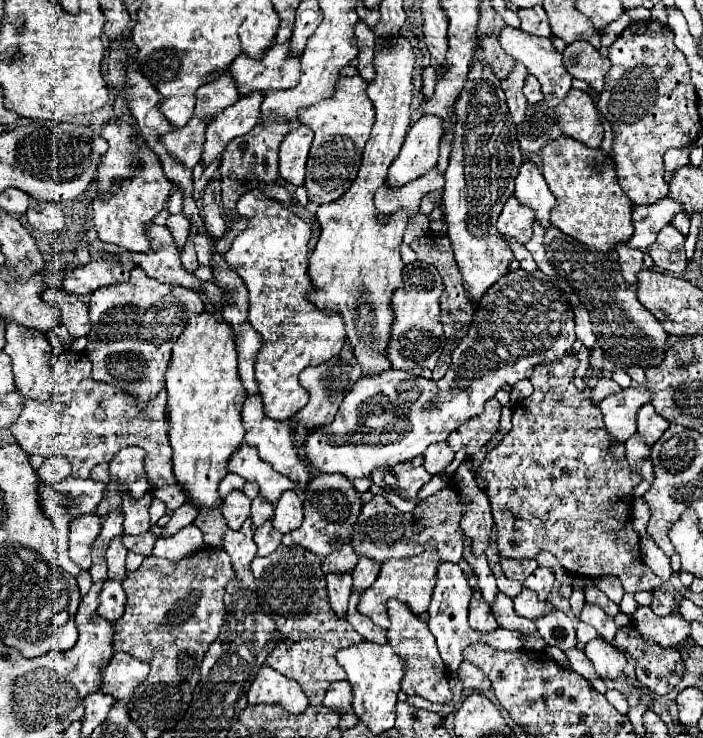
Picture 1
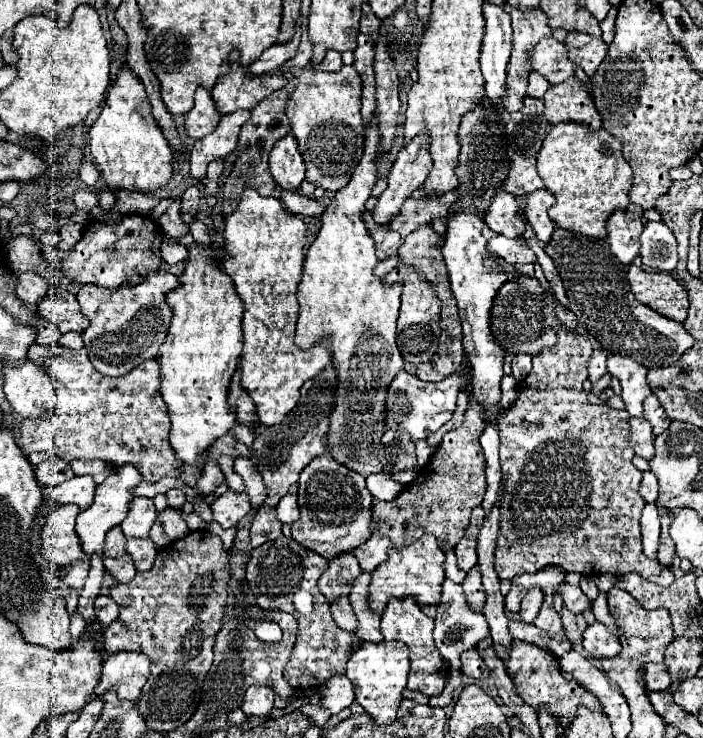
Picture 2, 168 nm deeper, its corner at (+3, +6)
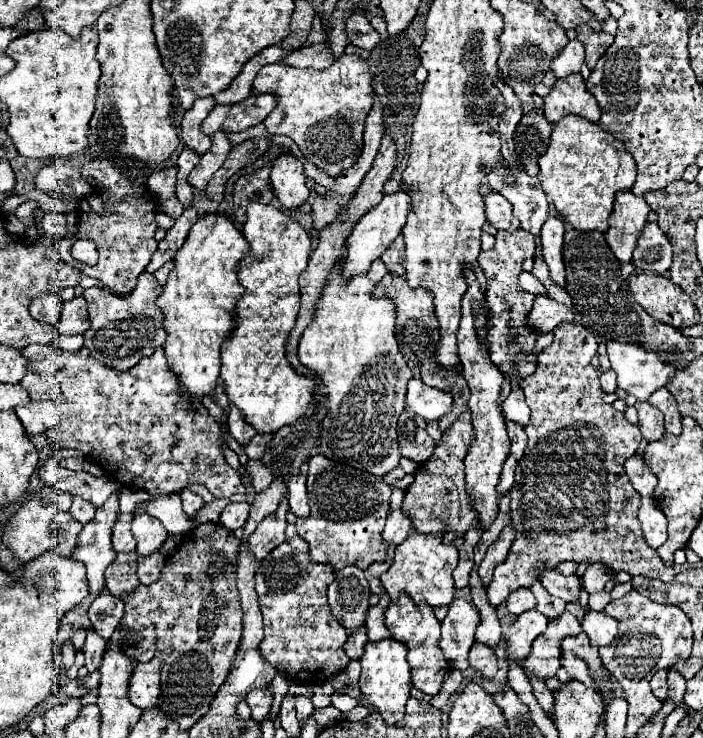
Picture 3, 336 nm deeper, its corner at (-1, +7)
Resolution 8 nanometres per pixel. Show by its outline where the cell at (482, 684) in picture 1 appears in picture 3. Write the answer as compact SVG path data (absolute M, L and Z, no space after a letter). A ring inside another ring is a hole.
M474 643L472 649L470 649L470 655L468 655L468 661L470 665L480 671L484 677L494 677L498 667L496 667L496 655L490 647L482 645L482 643Z

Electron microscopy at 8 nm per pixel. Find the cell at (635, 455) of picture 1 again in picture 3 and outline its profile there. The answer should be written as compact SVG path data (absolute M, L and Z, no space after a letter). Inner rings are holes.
M636 403L638 409L638 427L640 433L646 441L660 441L660 437L664 437L664 415L652 407L650 403Z

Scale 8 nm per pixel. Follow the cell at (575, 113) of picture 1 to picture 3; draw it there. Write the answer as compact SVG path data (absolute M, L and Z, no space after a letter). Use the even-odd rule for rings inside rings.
M580 73L558 79L550 93L544 97L544 115L550 123L560 121L564 115L578 115L598 123L600 107L594 95L586 89Z

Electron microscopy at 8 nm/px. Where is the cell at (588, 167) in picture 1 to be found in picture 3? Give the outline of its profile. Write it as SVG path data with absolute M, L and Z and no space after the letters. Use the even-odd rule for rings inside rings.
M566 115L552 125L550 145L538 159L540 181L546 195L566 223L578 231L606 231L618 191L630 191L636 181L636 163L624 145L600 125Z

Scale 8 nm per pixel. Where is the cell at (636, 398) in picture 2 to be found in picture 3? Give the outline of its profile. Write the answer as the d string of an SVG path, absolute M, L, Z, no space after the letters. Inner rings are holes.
M610 341L608 357L612 371L616 373L618 387L634 395L638 401L648 401L650 393L658 387L664 387L664 383L674 375L672 365L658 359L658 355L654 355L652 351L636 345Z

